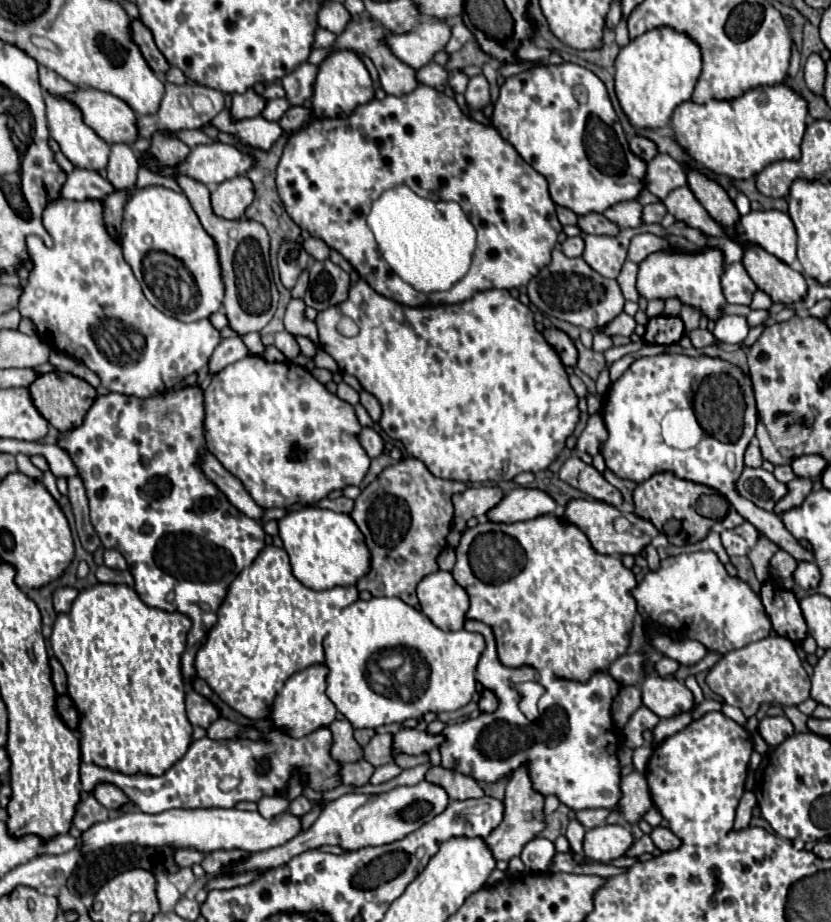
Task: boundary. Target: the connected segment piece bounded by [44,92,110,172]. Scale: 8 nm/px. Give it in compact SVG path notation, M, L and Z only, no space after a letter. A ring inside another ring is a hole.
M44 94L44 100L46 100L46 118L48 118L48 130L50 130L50 136L58 142L60 150L64 152L64 156L76 166L76 168L82 168L82 170L92 170L92 172L100 172L106 168L108 164L108 150L110 146L92 130L84 124L82 120L82 114L80 110L70 104L68 100L60 98L60 96L52 96L52 94Z

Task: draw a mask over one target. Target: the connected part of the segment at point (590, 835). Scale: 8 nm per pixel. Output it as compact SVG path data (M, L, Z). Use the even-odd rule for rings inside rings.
M620 824L596 826L584 836L584 856L596 862L610 862L624 856L632 842L630 830Z

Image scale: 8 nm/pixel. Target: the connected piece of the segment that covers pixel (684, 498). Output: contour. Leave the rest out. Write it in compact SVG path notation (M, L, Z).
M660 472L660 474L654 474L652 478L648 478L646 482L636 486L636 490L634 490L634 506L636 506L636 514L640 518L644 518L644 520L650 520L658 530L662 530L662 524L668 518L682 520L682 530L684 530L686 542L698 542L698 540L704 540L708 536L710 528L716 524L716 520L704 518L704 516L700 516L696 512L696 500L702 494L716 494L716 490L710 488L710 486L704 486L704 484L700 486L696 482L682 480L682 478L674 476L672 472Z

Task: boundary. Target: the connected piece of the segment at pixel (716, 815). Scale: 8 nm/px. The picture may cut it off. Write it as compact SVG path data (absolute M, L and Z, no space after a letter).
M708 712L652 752L646 778L654 806L684 844L710 846L732 830L734 812L744 794L750 754L750 734L722 712Z

